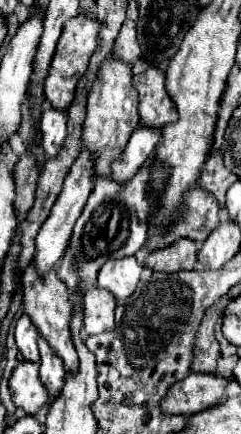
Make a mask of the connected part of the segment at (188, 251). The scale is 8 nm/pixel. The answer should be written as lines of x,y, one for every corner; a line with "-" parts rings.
179,238
173,244
153,250
145,264
153,270
175,272
175,270
191,270
197,264
197,244
191,238

